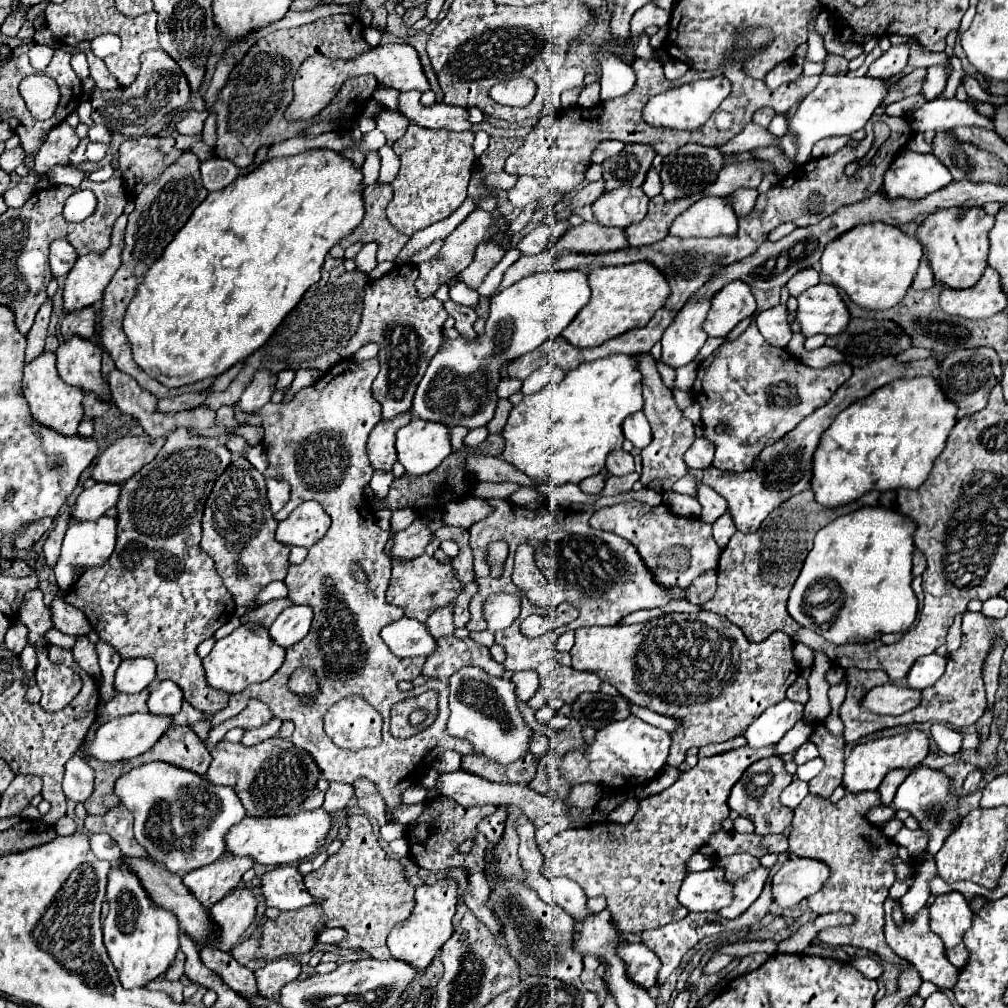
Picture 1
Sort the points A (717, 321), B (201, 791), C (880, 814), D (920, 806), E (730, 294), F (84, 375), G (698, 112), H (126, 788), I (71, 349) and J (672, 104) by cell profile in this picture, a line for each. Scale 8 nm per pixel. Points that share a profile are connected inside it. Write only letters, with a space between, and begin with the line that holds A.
A E
B H
C
D
F I
G J

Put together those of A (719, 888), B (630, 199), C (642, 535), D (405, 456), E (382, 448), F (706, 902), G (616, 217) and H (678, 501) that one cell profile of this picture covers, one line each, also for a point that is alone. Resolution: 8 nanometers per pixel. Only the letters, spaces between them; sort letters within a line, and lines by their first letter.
A F
B G
C
D
E
H

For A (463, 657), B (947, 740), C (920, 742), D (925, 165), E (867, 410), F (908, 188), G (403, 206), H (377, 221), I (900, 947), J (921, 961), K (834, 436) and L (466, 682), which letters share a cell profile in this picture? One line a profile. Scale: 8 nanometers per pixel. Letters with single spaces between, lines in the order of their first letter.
A
B
C
D F
E K
G
H
I J
L

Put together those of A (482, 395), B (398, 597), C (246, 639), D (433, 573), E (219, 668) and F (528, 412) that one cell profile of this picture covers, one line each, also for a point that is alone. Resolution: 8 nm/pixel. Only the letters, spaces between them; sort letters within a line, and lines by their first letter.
A
B D
C E
F

